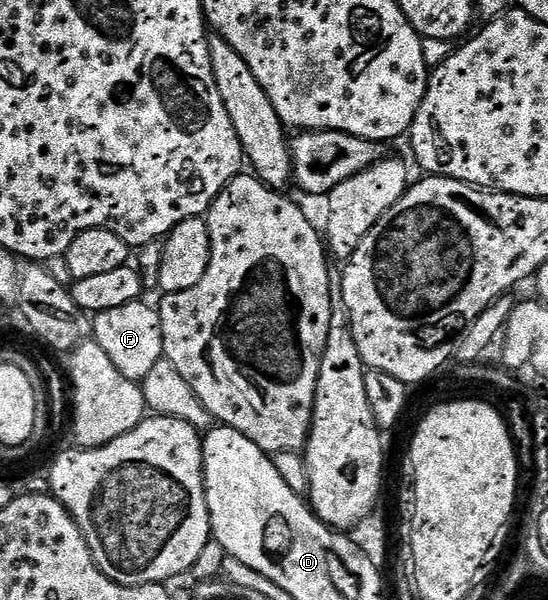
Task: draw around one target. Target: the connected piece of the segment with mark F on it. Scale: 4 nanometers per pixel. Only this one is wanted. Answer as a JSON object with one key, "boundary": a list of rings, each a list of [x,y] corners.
{"boundary":[[[146,301],[130,302],[125,308],[112,308],[93,318],[93,340],[113,360],[117,372],[129,380],[142,383],[158,362],[164,361],[163,337],[159,311],[154,305],[146,306]]]}

